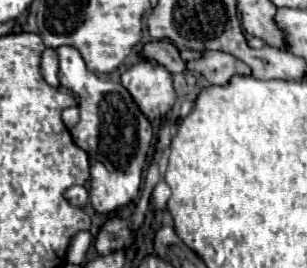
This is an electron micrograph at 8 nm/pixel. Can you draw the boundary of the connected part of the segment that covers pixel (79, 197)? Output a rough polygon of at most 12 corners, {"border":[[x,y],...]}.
{"border":[[82,185],[66,189],[64,197],[70,205],[82,207],[88,191]]}

